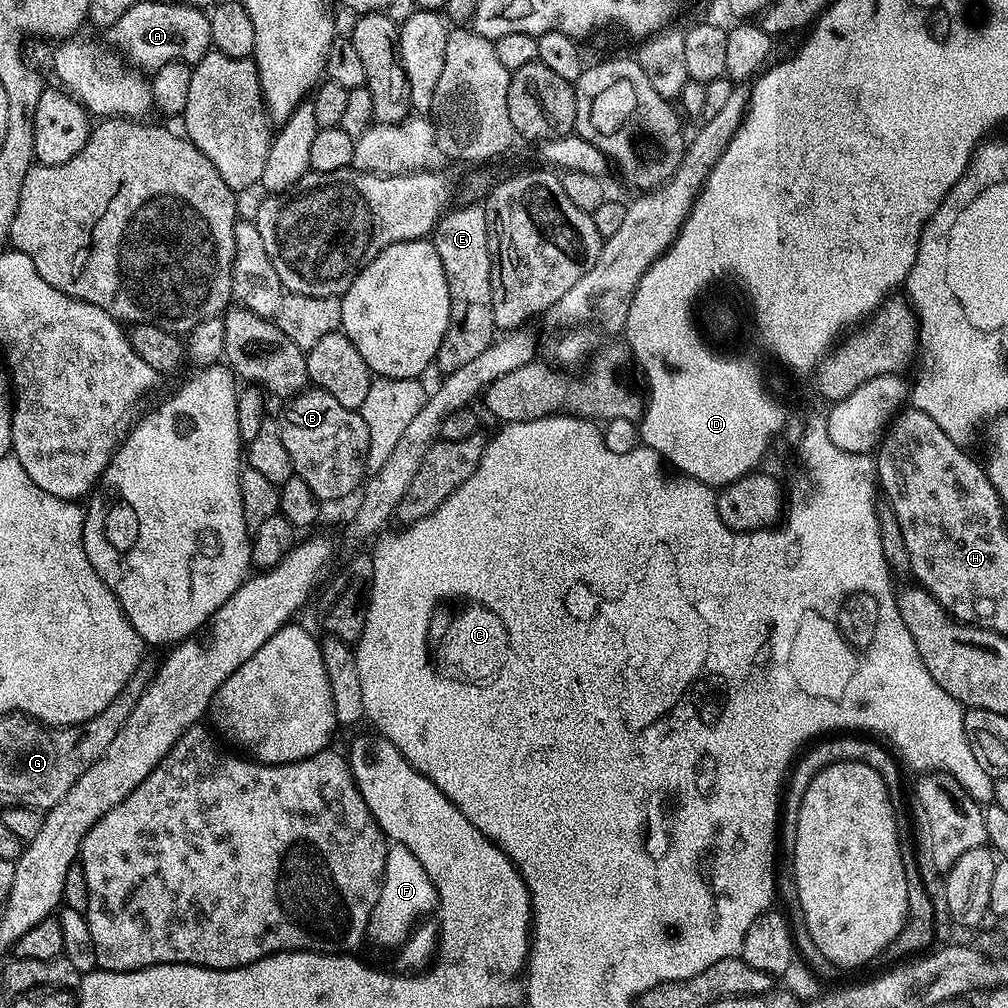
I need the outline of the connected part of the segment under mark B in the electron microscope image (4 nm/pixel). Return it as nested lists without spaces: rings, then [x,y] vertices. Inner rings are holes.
[[[315,386],[297,393],[287,401],[286,405],[288,409],[285,410],[284,420],[282,419],[280,424],[280,433],[282,443],[290,453],[290,462],[295,476],[302,478],[302,482],[306,482],[310,490],[314,490],[316,499],[321,502],[344,500],[352,491],[355,493],[366,479],[367,448],[370,446],[370,433],[361,413],[355,408],[338,406],[336,399],[330,398],[330,394]]]

